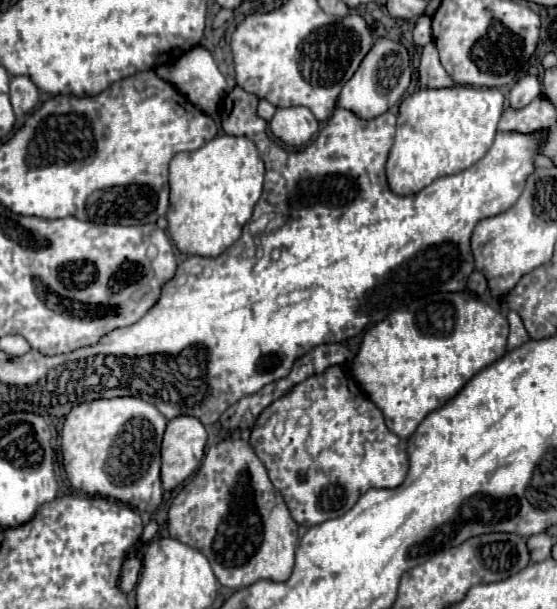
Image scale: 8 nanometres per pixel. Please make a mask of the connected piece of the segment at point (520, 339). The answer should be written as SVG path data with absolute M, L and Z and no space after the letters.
M509 311L507 319L509 319L509 327L511 327L511 331L509 331L509 341L507 341L507 349L511 351L511 349L517 349L517 347L521 347L523 343L527 343L527 341L529 341L529 333L527 333L527 329L523 327L521 317L519 317L515 311Z

